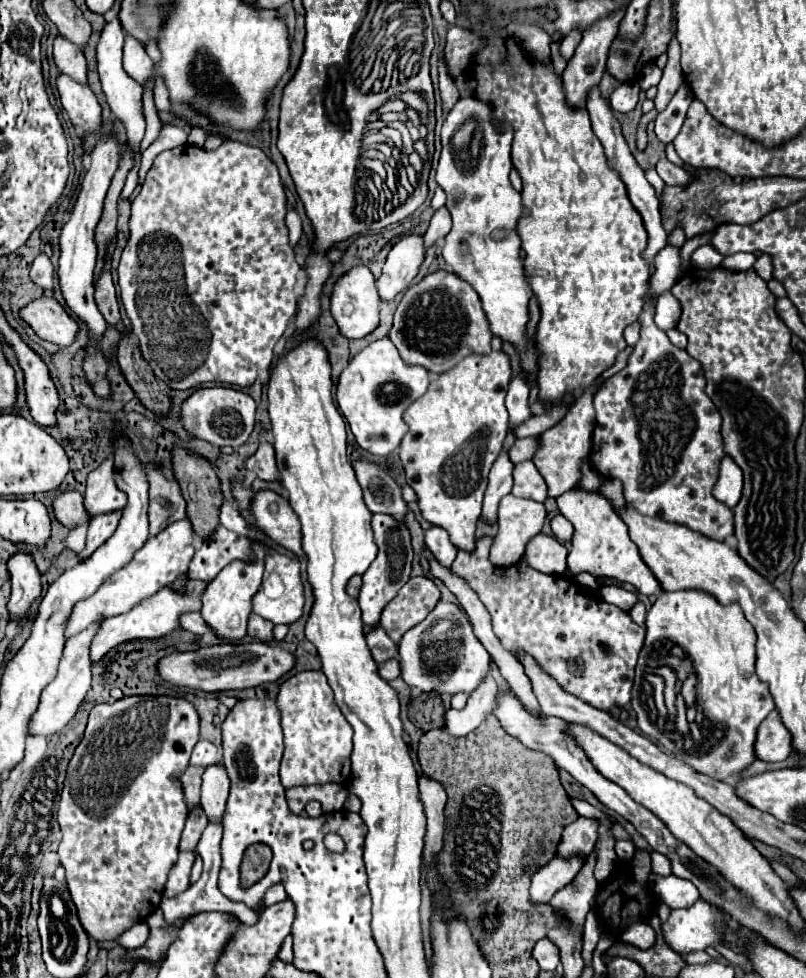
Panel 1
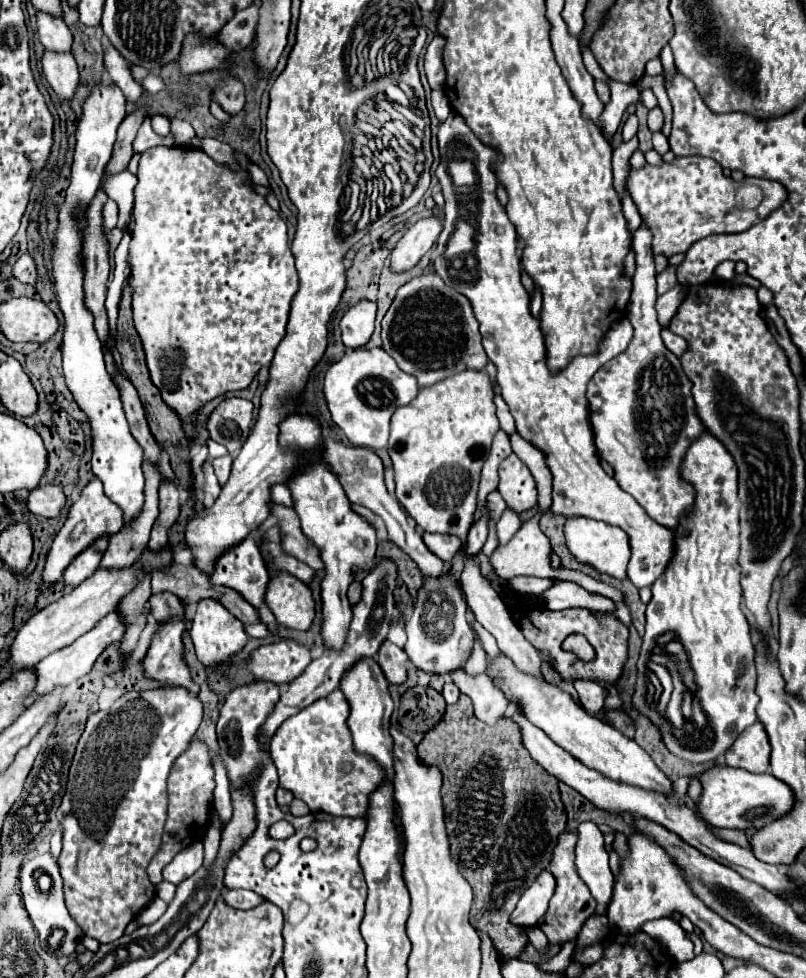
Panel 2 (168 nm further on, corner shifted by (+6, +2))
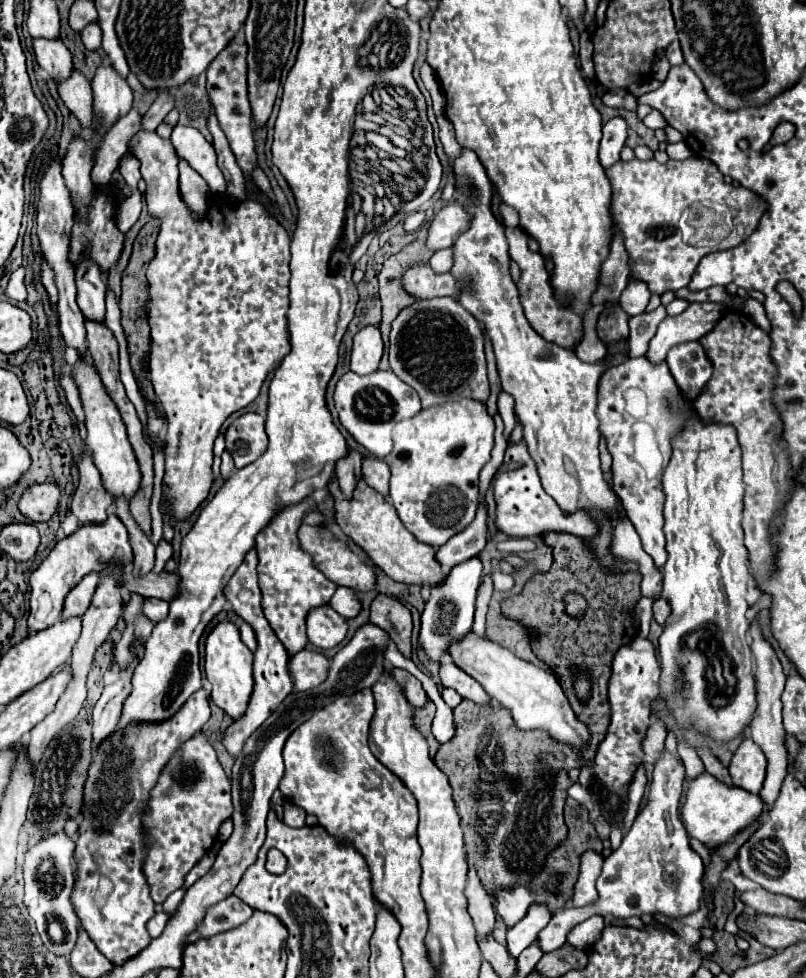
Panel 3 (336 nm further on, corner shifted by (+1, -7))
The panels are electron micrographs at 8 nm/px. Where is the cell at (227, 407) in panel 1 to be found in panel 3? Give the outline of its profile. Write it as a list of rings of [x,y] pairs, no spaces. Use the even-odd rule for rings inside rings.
[[[242,414],[226,430],[226,450],[234,458],[236,468],[244,468],[268,446],[268,436],[264,432],[264,418],[260,414]]]

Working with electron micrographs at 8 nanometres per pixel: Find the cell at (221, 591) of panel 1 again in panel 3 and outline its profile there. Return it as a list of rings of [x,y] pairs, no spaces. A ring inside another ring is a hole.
[[[220,622],[206,638],[206,678],[212,684],[210,698],[232,720],[240,720],[252,694],[252,652],[242,644],[240,632],[232,622]]]

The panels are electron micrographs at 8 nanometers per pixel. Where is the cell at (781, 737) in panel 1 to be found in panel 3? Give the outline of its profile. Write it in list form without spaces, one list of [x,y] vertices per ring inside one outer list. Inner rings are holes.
[[[746,738],[730,762],[730,776],[738,788],[746,788],[752,794],[758,794],[764,784],[766,774],[766,758],[762,750]]]

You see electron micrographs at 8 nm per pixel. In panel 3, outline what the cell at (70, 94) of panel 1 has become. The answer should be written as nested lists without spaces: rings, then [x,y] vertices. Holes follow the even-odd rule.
[[[34,38],[32,52],[40,68],[44,68],[54,80],[62,80],[72,70],[72,56],[62,40],[48,40],[48,38]]]

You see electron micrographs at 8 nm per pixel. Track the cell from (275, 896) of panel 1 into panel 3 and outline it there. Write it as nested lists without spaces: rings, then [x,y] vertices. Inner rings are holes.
[[[232,894],[226,900],[210,906],[210,908],[206,908],[206,916],[204,916],[202,924],[194,932],[190,932],[190,936],[186,936],[186,940],[184,940],[182,946],[194,944],[194,942],[198,942],[202,938],[212,938],[218,932],[232,930],[232,928],[244,924],[252,916],[252,912],[254,910],[248,904],[244,904],[242,900],[238,900]]]

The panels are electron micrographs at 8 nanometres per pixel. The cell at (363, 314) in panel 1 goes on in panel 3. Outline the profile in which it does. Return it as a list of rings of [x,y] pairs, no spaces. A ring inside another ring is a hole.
[[[366,326],[354,336],[354,348],[350,368],[356,374],[372,374],[378,370],[382,360],[382,336],[376,326]]]

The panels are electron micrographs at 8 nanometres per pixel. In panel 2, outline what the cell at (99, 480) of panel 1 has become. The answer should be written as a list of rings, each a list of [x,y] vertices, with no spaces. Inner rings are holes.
[[[93,477],[83,493],[81,493],[81,499],[77,503],[71,505],[69,509],[69,515],[67,515],[67,521],[63,523],[61,531],[57,533],[53,545],[51,545],[51,551],[47,555],[47,565],[43,569],[43,579],[45,579],[45,585],[43,589],[47,589],[51,583],[55,583],[57,579],[61,579],[65,567],[71,563],[71,559],[83,551],[85,547],[89,547],[89,543],[105,533],[117,533],[119,529],[123,527],[123,515],[121,515],[121,509],[103,493],[103,483]]]

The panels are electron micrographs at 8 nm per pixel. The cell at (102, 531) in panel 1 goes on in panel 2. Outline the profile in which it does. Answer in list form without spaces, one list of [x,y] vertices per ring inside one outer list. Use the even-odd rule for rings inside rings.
[[[101,535],[97,537],[87,549],[83,549],[75,559],[73,563],[65,569],[63,573],[63,581],[67,585],[79,585],[81,581],[85,581],[89,575],[93,575],[101,563],[101,557],[109,545],[109,539],[111,535]]]

